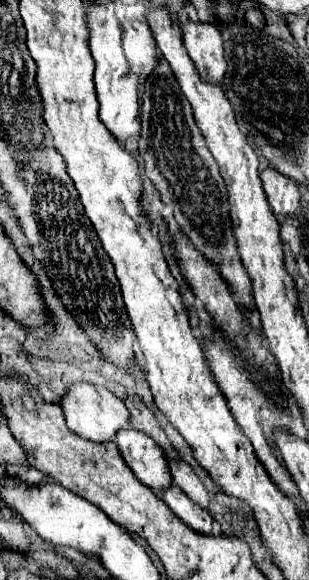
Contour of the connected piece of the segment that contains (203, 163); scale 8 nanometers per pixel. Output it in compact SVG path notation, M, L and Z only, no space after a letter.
M162 58L154 76L146 80L142 94L142 132L138 140L138 150L144 160L146 176L152 180L164 204L172 206L174 218L180 228L186 232L190 242L212 262L218 264L218 270L232 284L236 300L252 310L250 280L246 280L246 270L234 252L232 224L228 218L226 204L226 186L218 172L216 160L210 156L204 136L192 118L192 108L182 94L170 64Z

